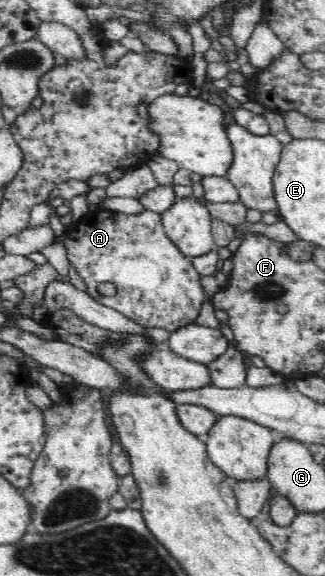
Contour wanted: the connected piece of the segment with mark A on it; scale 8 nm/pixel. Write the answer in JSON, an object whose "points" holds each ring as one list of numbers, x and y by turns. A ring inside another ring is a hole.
{"points":[[145,209,147,213,141,215,123,215,113,211,99,211,89,213,77,229,73,227,73,239,69,239,67,251,71,265,83,277,87,292,99,303,111,307,136,321,143,327,161,327,171,332,179,326,195,324,195,318,201,311,200,301,204,298,204,289,201,285,200,273,195,269,191,259,186,258,181,250,171,241,161,226,160,214],[100,283,113,283,117,294,105,297,99,293]]}

